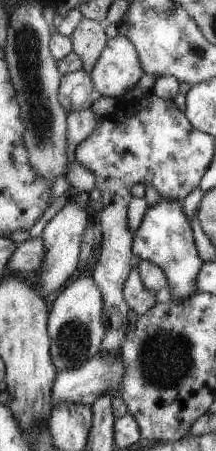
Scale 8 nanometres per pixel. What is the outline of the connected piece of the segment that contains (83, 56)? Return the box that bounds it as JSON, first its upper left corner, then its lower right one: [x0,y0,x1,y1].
[70,19,107,74]

